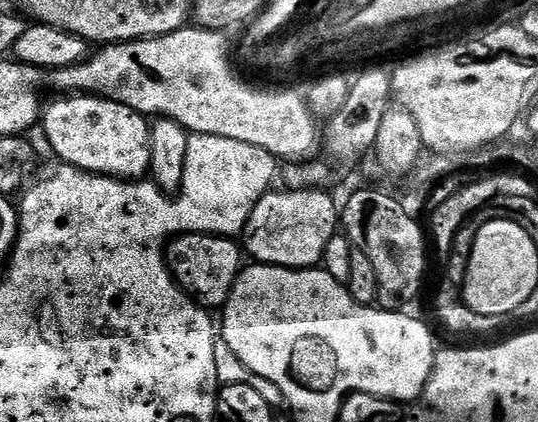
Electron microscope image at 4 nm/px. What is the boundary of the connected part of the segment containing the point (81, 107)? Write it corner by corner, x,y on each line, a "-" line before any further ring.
63,95
41,113
41,130
47,136
51,149
60,158
60,162
74,165
86,173
101,177
120,179
143,179
151,168
151,125
142,113
133,111
116,101
107,101
104,97
90,95

